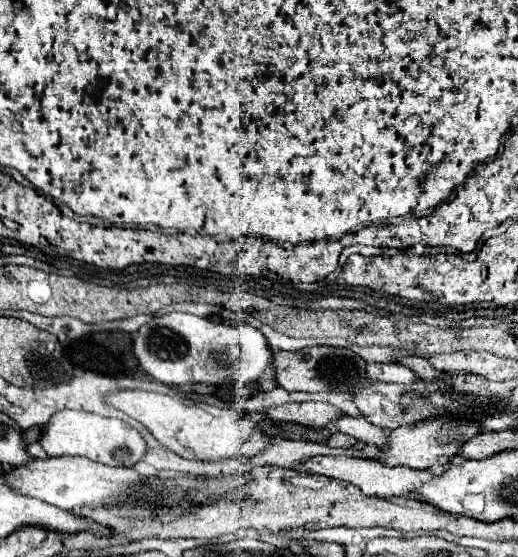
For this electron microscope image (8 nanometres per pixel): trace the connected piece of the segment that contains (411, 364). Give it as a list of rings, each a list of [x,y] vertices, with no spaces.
[[[398,354],[396,356],[396,362],[408,366],[410,370],[416,372],[416,376],[420,376],[422,380],[434,380],[440,376],[440,372],[436,372],[426,358],[420,358],[420,356],[408,356],[408,354]]]

